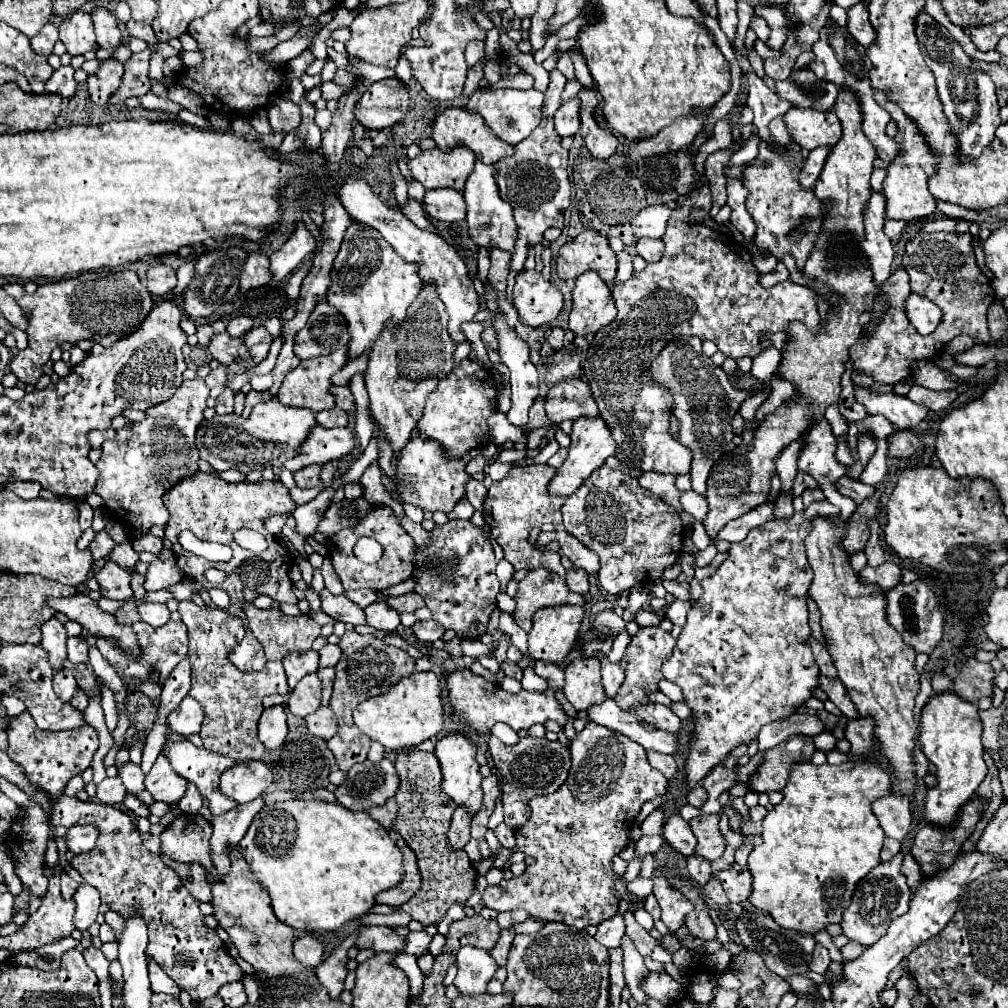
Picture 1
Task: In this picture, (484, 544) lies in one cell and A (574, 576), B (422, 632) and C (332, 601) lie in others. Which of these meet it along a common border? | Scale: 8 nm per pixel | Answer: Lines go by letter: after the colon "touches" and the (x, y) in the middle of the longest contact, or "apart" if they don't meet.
A: apart
B: touches (439, 624)
C: apart

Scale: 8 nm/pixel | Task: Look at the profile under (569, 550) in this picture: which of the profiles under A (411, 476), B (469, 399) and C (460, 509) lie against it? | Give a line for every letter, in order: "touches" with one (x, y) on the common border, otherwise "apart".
A: apart
B: apart
C: apart

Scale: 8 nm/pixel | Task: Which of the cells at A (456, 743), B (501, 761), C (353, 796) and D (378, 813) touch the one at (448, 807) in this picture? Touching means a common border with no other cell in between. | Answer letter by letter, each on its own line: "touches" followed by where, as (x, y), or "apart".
A: touches (442, 780)
B: apart
C: touches (398, 778)
D: touches (396, 812)

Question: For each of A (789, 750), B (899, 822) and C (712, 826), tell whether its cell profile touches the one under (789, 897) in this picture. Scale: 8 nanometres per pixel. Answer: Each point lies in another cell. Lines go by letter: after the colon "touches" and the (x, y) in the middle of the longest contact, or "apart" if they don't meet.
A: touches (790, 771)
B: touches (876, 816)
C: apart

